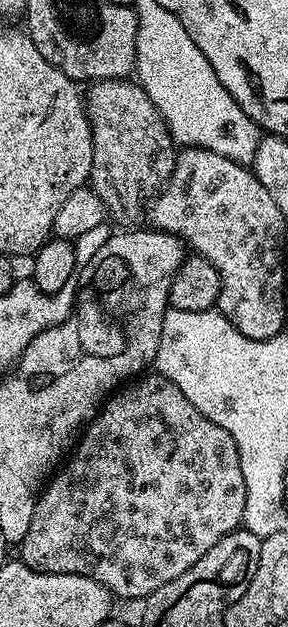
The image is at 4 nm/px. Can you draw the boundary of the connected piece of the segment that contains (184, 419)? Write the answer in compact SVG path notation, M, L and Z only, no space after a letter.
M146 372L106 399L64 465L46 483L36 512L32 512L32 525L20 543L20 560L40 572L88 576L104 584L118 600L145 600L156 588L188 572L208 548L239 529L245 503L236 440L197 410L172 380Z

